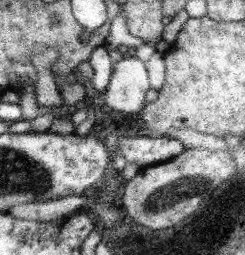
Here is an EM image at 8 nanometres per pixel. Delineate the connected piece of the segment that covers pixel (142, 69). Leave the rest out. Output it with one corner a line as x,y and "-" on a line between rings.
130,57
115,64
112,81
100,101
123,114
139,114
147,106
145,98
149,90
151,82
145,62

